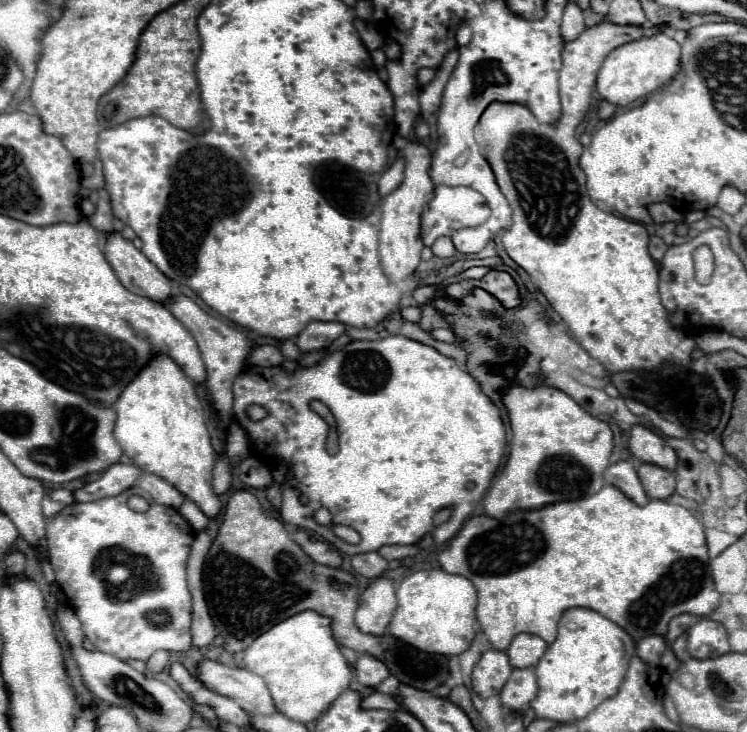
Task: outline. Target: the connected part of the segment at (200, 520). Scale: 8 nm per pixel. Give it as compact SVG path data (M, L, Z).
M186 499L184 505L182 505L178 511L180 511L180 515L184 515L186 521L194 527L194 531L206 529L206 525L208 525L208 521L210 521L208 517L204 517L204 513L200 511L200 507L198 507L194 501L190 501L190 499Z

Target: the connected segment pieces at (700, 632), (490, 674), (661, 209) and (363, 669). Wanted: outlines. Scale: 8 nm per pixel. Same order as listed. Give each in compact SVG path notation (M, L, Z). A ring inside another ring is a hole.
M700 619L690 631L688 631L688 645L686 651L694 659L708 659L708 657L720 657L730 651L728 645L728 633L726 629L712 621L712 619Z
M490 649L480 657L480 661L474 667L472 689L482 699L498 695L504 683L508 681L510 673L512 673L512 667L508 663L508 655L504 651Z
M654 203L654 205L648 205L648 211L654 219L654 223L678 223L678 225L684 225L684 217L682 213L678 213L672 205L668 203Z
M360 655L356 665L354 665L354 671L356 671L358 681L362 685L366 685L366 687L374 687L374 685L382 683L390 675L388 667L380 659L376 659L372 655Z

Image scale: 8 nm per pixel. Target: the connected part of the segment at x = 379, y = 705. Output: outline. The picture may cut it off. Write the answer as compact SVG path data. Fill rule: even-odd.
M384 693L368 695L368 697L364 697L364 701L360 705L364 705L364 709L388 709L388 711L396 711L398 709L394 697L392 695L384 695Z

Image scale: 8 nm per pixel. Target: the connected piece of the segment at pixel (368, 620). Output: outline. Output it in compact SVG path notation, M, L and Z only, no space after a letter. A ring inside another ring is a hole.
M378 577L360 595L360 605L356 611L356 625L362 633L384 635L394 609L396 609L394 583L386 577Z

